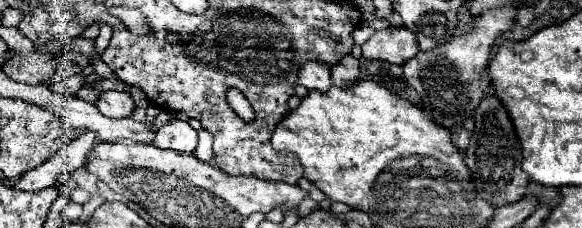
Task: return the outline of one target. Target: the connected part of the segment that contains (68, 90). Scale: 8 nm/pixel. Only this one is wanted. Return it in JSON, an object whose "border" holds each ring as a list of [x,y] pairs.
{"border":[[[75,74],[75,76],[71,76],[71,78],[65,78],[63,82],[59,82],[59,84],[55,84],[55,86],[49,86],[53,92],[59,92],[61,96],[75,96],[77,92],[79,92],[79,88],[83,86],[83,76],[81,74]]]}

